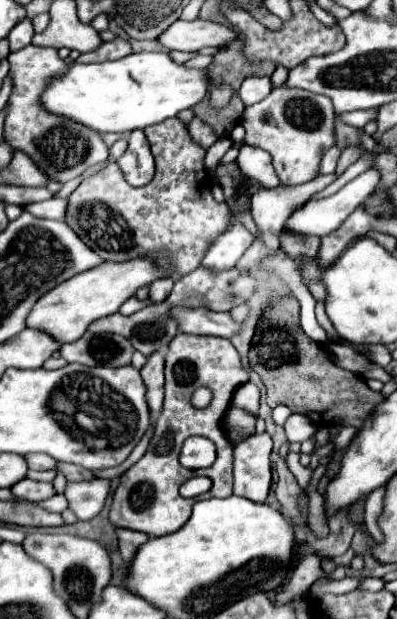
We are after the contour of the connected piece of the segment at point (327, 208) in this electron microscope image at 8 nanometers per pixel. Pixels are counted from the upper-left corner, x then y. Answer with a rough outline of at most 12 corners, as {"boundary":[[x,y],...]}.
{"boundary":[[368,169],[336,195],[308,201],[286,229],[324,237],[376,191]]}

